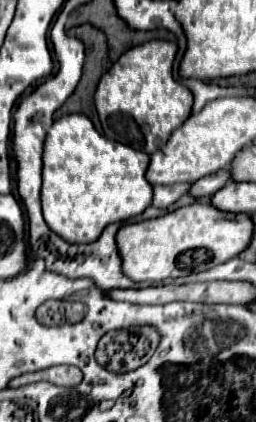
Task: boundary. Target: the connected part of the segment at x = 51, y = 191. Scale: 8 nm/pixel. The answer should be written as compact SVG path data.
M83 114L61 116L49 128L43 150L41 208L47 226L57 236L65 238L69 244L81 244L81 242L95 242L101 236L103 228L111 222L139 216L151 204L153 198L153 186L149 186L149 182L145 180L147 166L149 166L149 156L145 152L133 150L131 146L101 136L93 128L93 122L87 116Z

